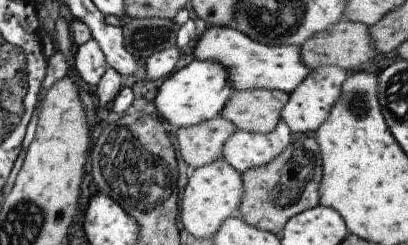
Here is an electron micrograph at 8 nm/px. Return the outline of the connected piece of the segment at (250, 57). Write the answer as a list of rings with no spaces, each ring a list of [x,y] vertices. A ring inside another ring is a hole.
[[[206,26],[191,49],[197,61],[219,63],[227,71],[227,81],[234,91],[240,89],[270,89],[288,94],[311,71],[299,61],[299,48],[294,45],[268,46],[254,42],[234,28]]]

